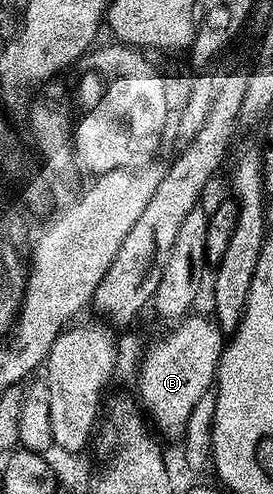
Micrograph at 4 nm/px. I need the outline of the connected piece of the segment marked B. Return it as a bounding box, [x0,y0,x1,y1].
[137,315,225,445]

